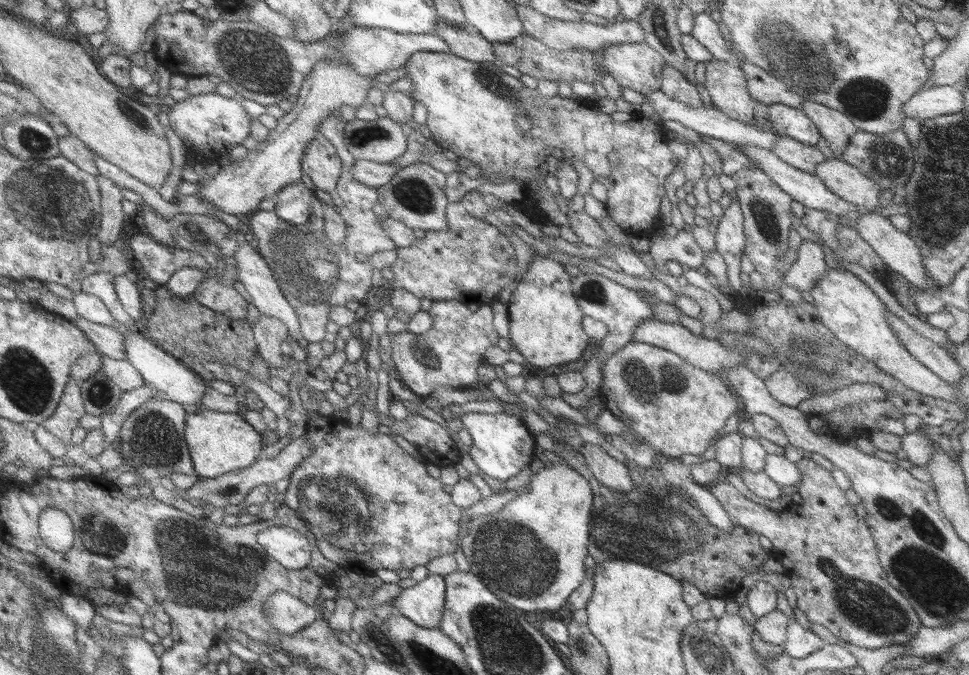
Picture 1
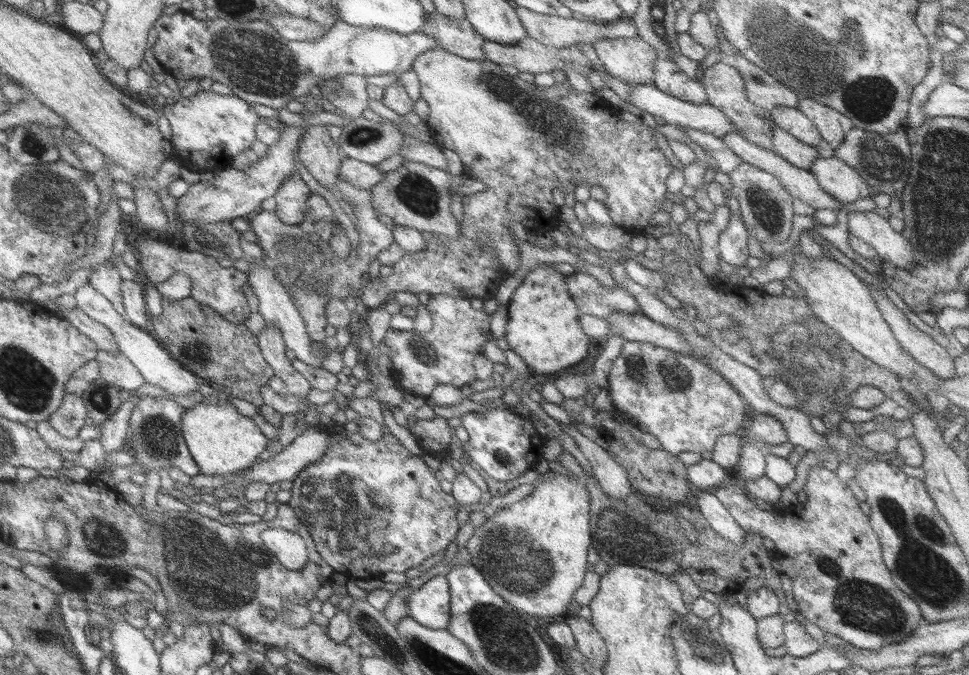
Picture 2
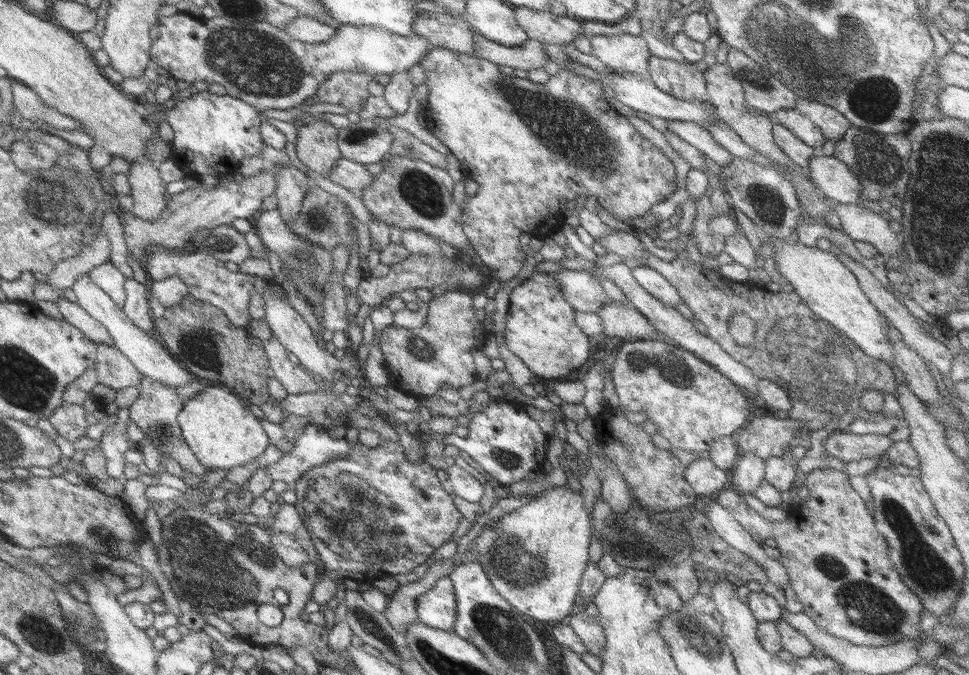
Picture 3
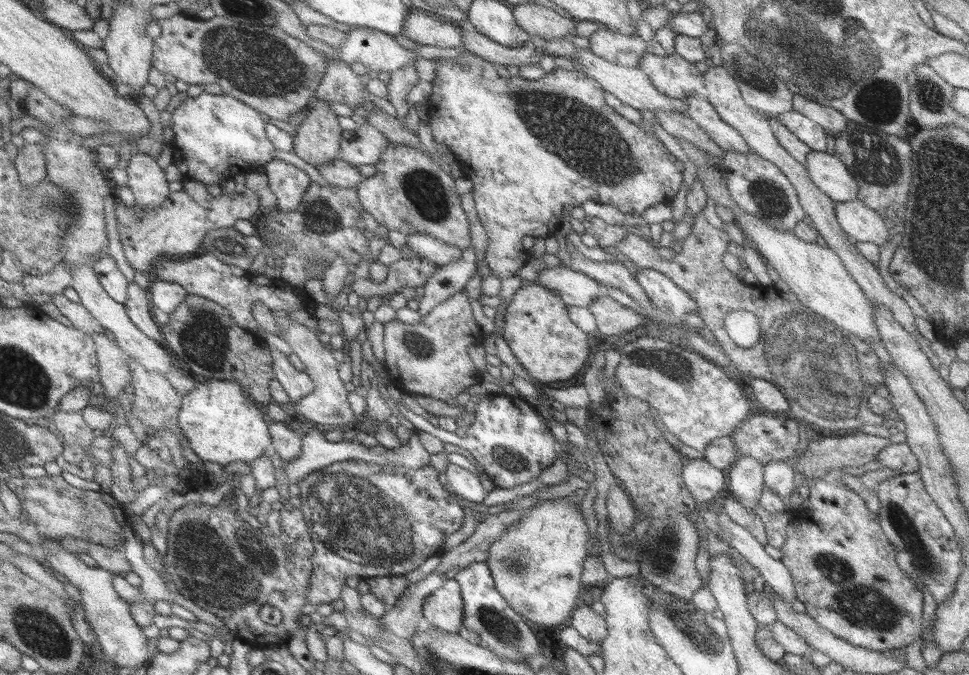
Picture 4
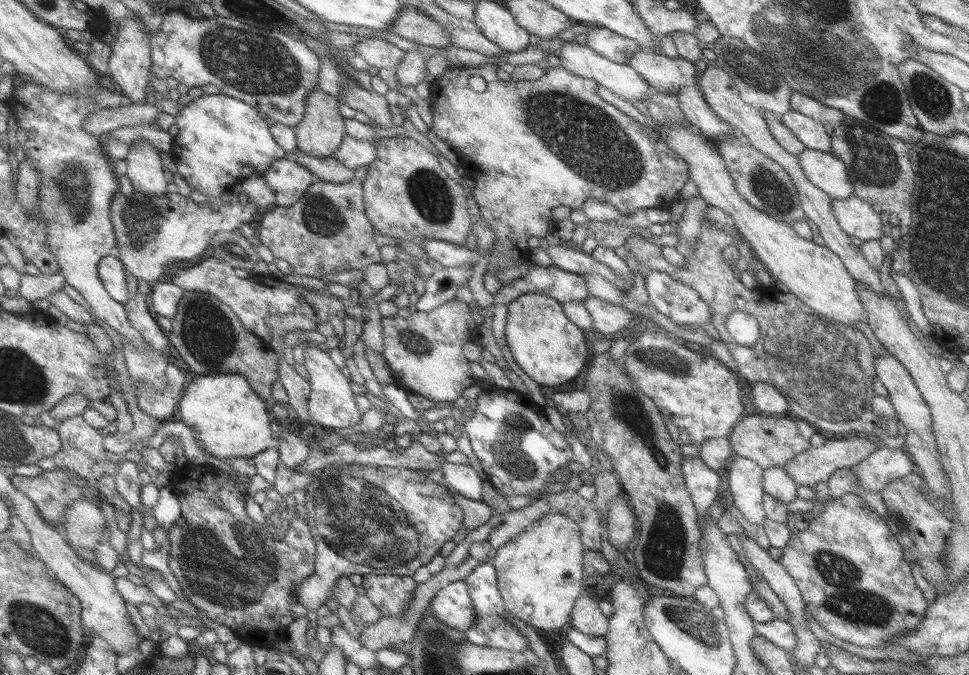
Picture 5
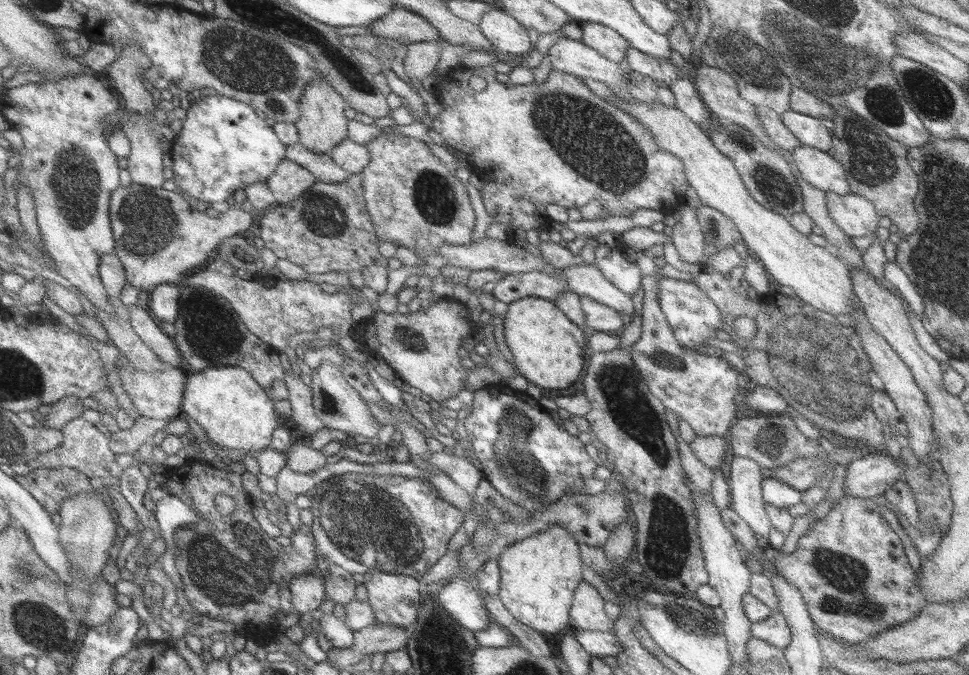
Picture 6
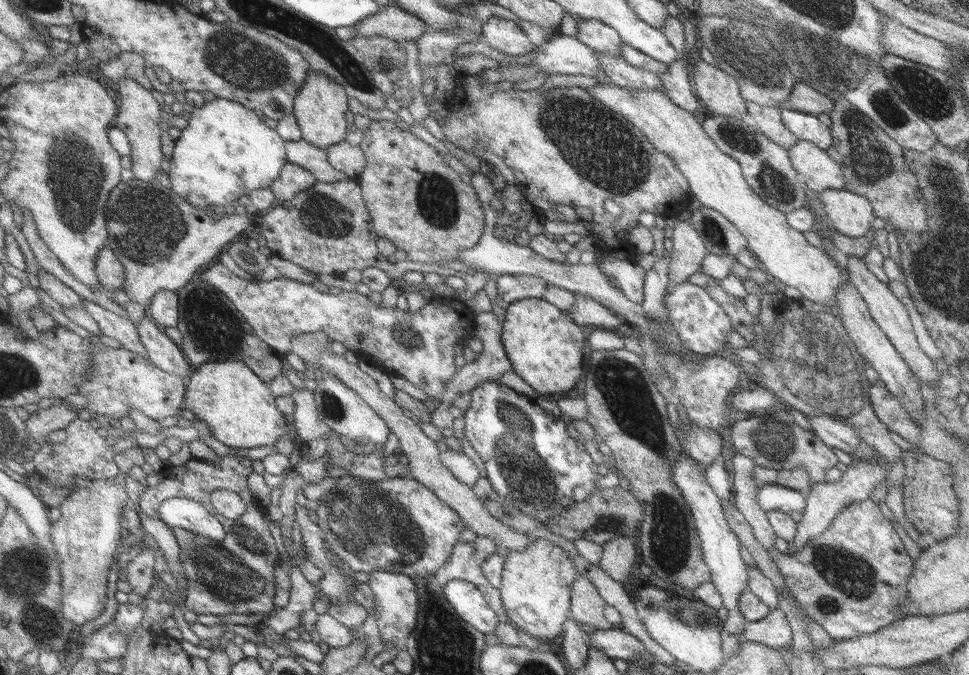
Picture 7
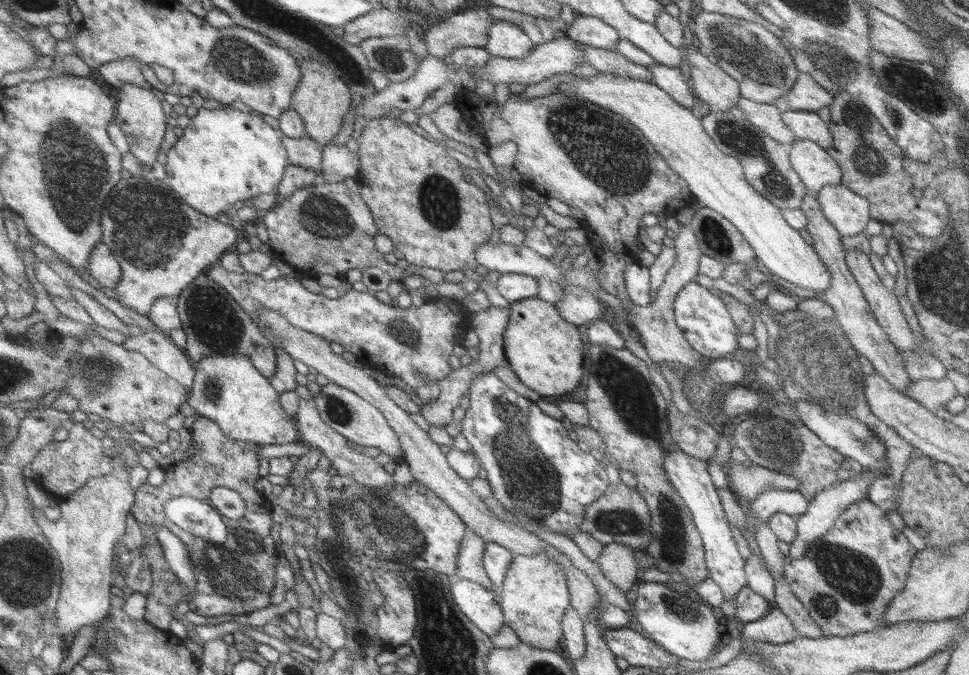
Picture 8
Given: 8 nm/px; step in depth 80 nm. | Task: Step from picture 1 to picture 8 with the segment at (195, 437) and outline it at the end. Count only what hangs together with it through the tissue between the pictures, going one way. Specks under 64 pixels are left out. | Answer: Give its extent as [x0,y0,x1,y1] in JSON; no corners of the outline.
[186,355,299,445]

